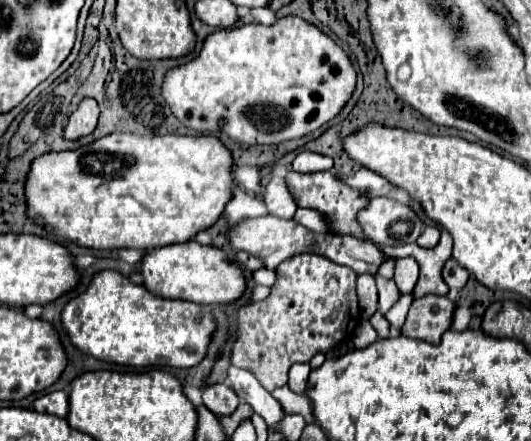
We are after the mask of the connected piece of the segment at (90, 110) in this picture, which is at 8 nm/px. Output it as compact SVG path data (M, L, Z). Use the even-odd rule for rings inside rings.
M83 99L77 107L77 111L73 111L73 115L69 117L69 123L65 127L63 137L67 141L77 141L89 133L95 131L97 127L97 117L99 117L99 105L93 99Z

